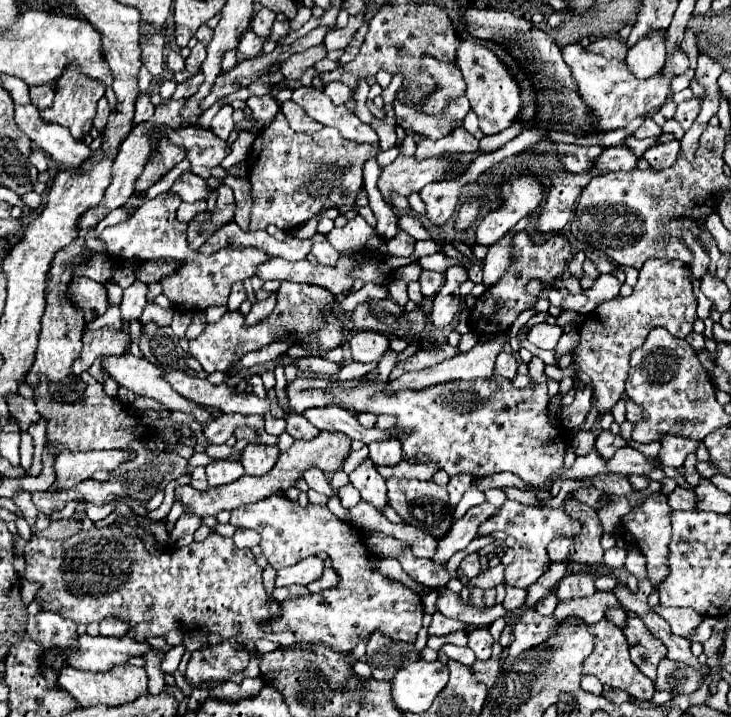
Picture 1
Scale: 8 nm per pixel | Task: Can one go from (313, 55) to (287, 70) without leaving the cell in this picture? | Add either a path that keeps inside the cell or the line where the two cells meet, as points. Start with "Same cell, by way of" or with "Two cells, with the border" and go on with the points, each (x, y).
Same cell, by way of (300, 62)

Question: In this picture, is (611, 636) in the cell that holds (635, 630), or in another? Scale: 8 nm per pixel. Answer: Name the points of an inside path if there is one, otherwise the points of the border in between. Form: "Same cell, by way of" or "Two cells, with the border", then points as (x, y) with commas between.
Two cells, with the border (623, 630), (629, 645), (630, 659), (654, 683)

